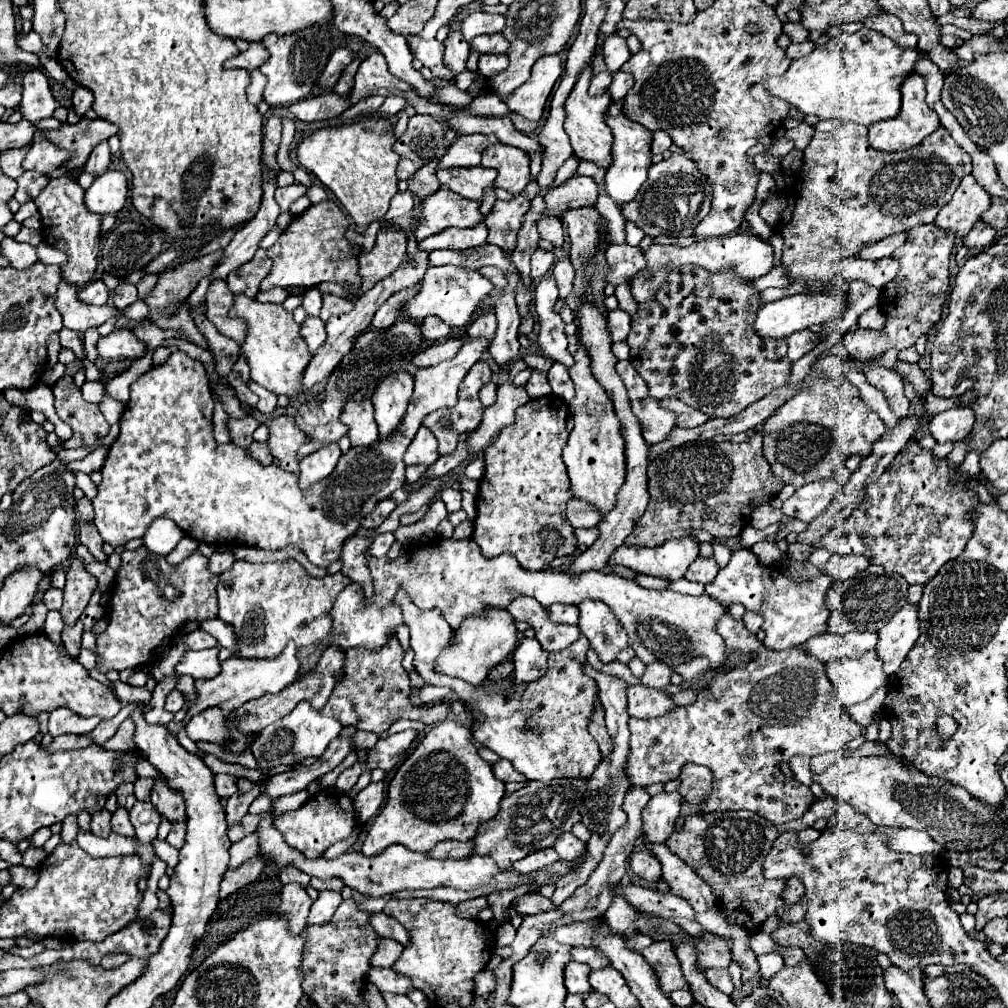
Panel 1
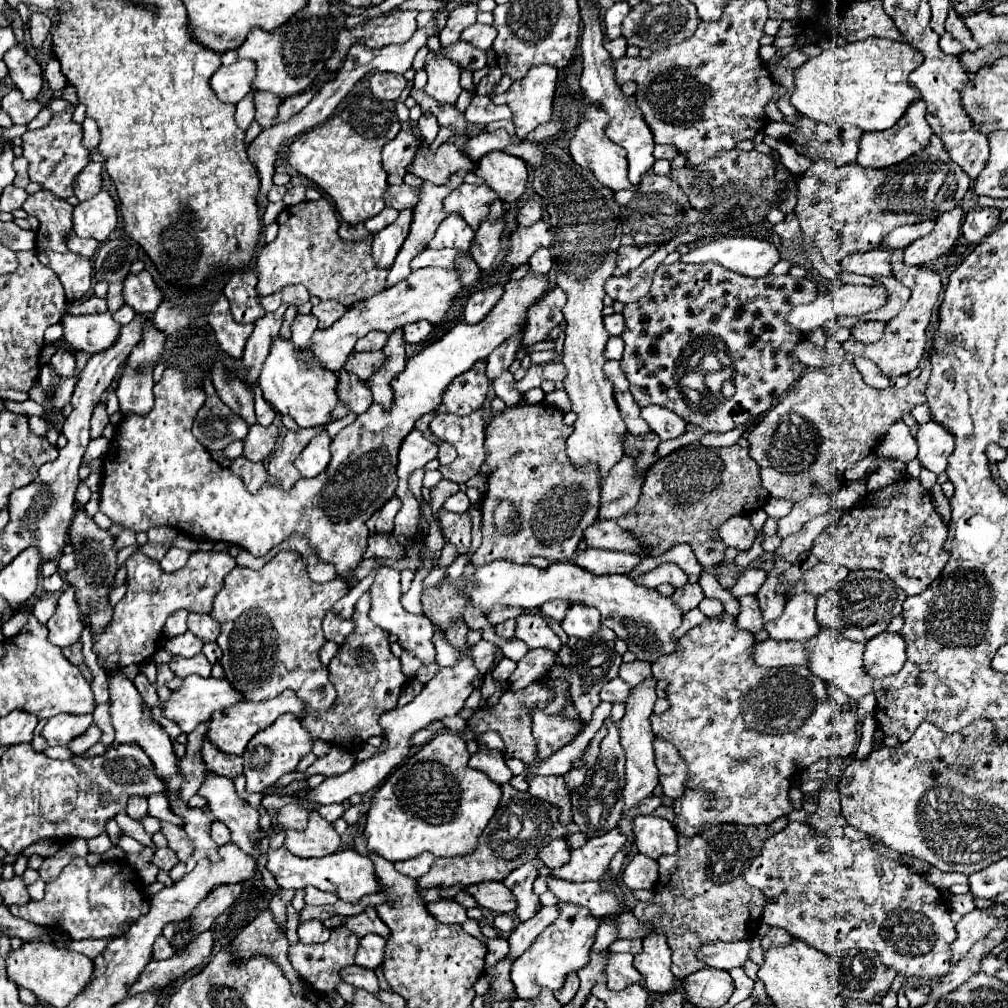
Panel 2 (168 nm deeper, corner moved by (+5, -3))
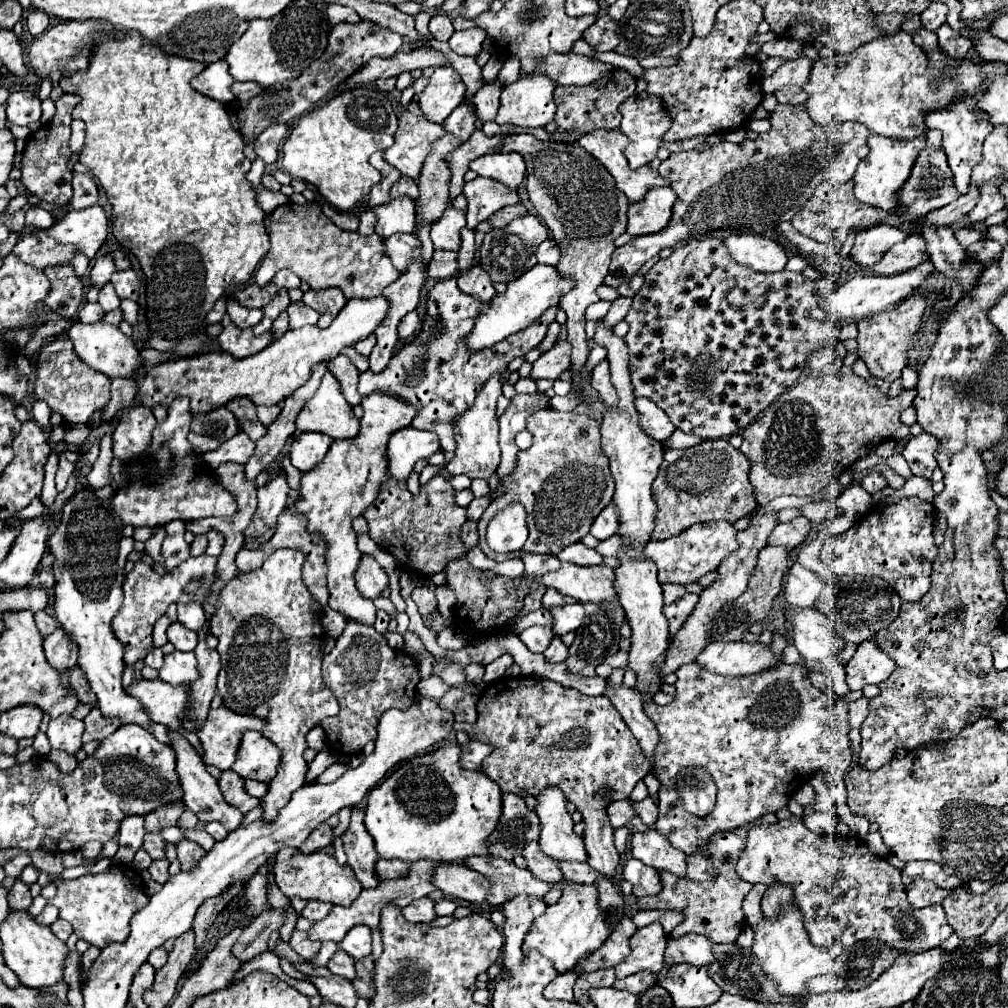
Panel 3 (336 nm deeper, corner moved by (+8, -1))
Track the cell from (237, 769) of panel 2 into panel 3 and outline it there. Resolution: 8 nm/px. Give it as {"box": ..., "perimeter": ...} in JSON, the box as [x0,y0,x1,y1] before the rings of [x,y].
{"box":[218,769,260,813],"perimeter":[[[232,769],[222,771],[218,783],[220,783],[220,791],[222,791],[224,799],[226,799],[230,805],[238,807],[242,813],[248,813],[250,809],[254,809],[256,805],[260,805],[260,801],[258,801],[256,797],[250,797],[250,795],[246,793],[246,789],[244,789],[244,779],[242,779],[238,773],[234,773]]]}

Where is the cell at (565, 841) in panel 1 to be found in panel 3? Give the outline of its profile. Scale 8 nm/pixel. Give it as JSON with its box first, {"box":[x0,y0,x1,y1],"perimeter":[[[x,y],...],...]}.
{"box":[524,841,562,881],"perimeter":[[[536,841],[528,843],[524,849],[524,857],[528,861],[528,869],[542,881],[560,881],[562,871],[554,857],[548,857],[542,853],[540,845]]]}

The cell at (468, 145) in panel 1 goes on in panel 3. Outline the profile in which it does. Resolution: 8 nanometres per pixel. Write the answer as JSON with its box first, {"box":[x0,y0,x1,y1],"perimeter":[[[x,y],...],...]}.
{"box":[500,133,626,423],"perimeter":[[[528,133],[504,137],[500,143],[502,151],[516,151],[524,157],[526,163],[526,191],[528,199],[536,207],[538,215],[550,229],[550,235],[560,245],[560,263],[556,265],[560,277],[572,279],[576,285],[560,299],[560,309],[566,311],[566,341],[572,347],[570,369],[572,383],[580,389],[574,391],[578,403],[586,403],[590,409],[590,419],[600,423],[600,417],[606,409],[600,395],[594,393],[590,379],[582,377],[588,359],[588,339],[584,333],[584,311],[588,305],[596,303],[600,297],[596,289],[604,283],[608,273],[610,255],[616,249],[614,239],[626,231],[626,195],[614,185],[612,175],[590,155],[584,153],[580,145],[562,145],[540,141]]]}

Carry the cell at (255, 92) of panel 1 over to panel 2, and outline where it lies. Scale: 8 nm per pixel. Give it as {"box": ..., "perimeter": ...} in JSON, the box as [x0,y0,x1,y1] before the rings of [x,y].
{"box":[235,90,255,131],"perimeter":[[[251,90],[237,105],[235,121],[240,129],[247,131],[255,117],[255,106],[253,102],[253,90]]]}

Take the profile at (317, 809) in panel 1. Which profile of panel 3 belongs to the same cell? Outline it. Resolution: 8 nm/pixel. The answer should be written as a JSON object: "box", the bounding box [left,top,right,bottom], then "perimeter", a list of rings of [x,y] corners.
{"box":[298,823,332,855],"perimeter":[[[320,823],[298,849],[300,849],[300,853],[308,855],[308,853],[314,853],[314,851],[328,847],[330,843],[332,843],[332,827],[328,823]]]}

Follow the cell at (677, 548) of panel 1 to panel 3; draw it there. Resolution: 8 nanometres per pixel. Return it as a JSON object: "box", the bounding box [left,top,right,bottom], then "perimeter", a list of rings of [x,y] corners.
{"box":[558,543,604,567],"perimeter":[[[574,543],[574,545],[568,545],[564,547],[560,553],[558,553],[558,559],[560,561],[570,561],[570,563],[576,563],[576,565],[582,565],[582,567],[590,567],[590,565],[602,565],[604,563],[604,557],[596,551],[596,549],[588,549],[584,543]]]}

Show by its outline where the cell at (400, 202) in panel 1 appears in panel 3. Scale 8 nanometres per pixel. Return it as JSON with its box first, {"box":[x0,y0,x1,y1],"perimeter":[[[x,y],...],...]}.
{"box":[358,209,376,235],"perimeter":[[[372,209],[362,211],[358,233],[360,233],[360,235],[370,235],[370,233],[374,233],[374,227],[376,227],[376,213],[374,213]]]}

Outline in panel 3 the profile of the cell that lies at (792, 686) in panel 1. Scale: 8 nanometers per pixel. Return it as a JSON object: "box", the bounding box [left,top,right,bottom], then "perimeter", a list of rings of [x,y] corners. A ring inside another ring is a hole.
{"box":[644,663,850,855],"perimeter":[[[686,663],[676,671],[676,677],[678,679],[674,683],[676,685],[674,701],[664,707],[648,703],[644,711],[654,721],[660,735],[660,743],[656,747],[656,761],[654,761],[656,777],[662,783],[658,791],[660,817],[656,821],[656,829],[662,835],[666,835],[668,841],[686,855],[696,853],[696,849],[706,845],[716,831],[730,831],[754,823],[766,813],[774,813],[782,809],[788,803],[788,799],[794,795],[794,791],[800,789],[804,783],[808,783],[814,771],[828,765],[828,761],[834,755],[842,753],[844,749],[850,749],[846,703],[842,701],[842,705],[834,705],[836,695],[816,689],[810,677],[806,675],[806,671],[802,671],[800,667],[782,663],[774,669],[766,669],[756,675],[720,677],[716,673],[708,673],[700,669],[700,665],[696,663]],[[692,765],[708,769],[708,773],[712,775],[718,787],[716,807],[706,817],[688,815],[684,807],[676,807],[676,801],[680,805],[680,799],[676,797],[674,777],[676,773],[680,773],[680,769]]]}

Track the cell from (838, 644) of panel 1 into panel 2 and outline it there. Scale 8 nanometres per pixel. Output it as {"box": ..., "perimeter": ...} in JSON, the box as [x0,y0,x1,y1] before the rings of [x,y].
{"box":[753,641,807,667],"perimeter":[[[755,641],[753,643],[753,661],[759,667],[791,667],[791,665],[807,665],[805,643],[799,641]]]}

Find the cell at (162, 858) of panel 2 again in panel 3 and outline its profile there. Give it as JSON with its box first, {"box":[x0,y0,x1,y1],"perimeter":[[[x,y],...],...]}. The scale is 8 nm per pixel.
{"box":[148,859,170,883],"perimeter":[[[160,859],[160,861],[152,861],[152,865],[148,867],[148,871],[150,871],[150,875],[152,875],[152,879],[154,881],[158,881],[158,883],[166,883],[168,881],[168,865],[170,865],[170,861],[168,859]]]}

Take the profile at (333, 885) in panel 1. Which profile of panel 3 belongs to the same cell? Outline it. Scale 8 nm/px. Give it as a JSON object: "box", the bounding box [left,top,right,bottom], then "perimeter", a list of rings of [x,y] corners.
{"box":[302,901,332,921],"perimeter":[[[306,901],[306,907],[302,909],[302,915],[306,919],[312,921],[320,921],[328,915],[328,911],[332,909],[332,903],[324,903],[324,901]]]}

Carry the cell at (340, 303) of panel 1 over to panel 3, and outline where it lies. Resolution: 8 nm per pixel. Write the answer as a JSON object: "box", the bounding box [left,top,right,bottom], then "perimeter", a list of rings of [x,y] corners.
{"box":[302,289,346,327],"perimeter":[[[310,289],[308,293],[304,293],[302,301],[320,313],[318,327],[328,327],[340,313],[340,309],[346,305],[346,299],[340,289],[324,289],[324,291]]]}

